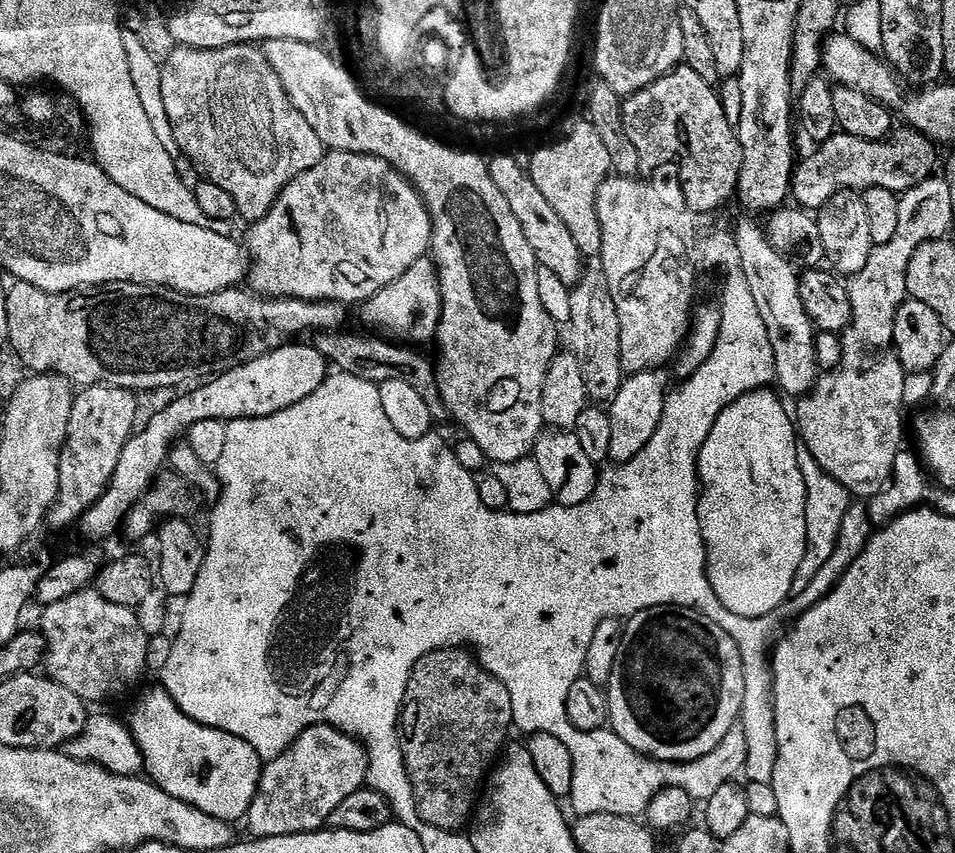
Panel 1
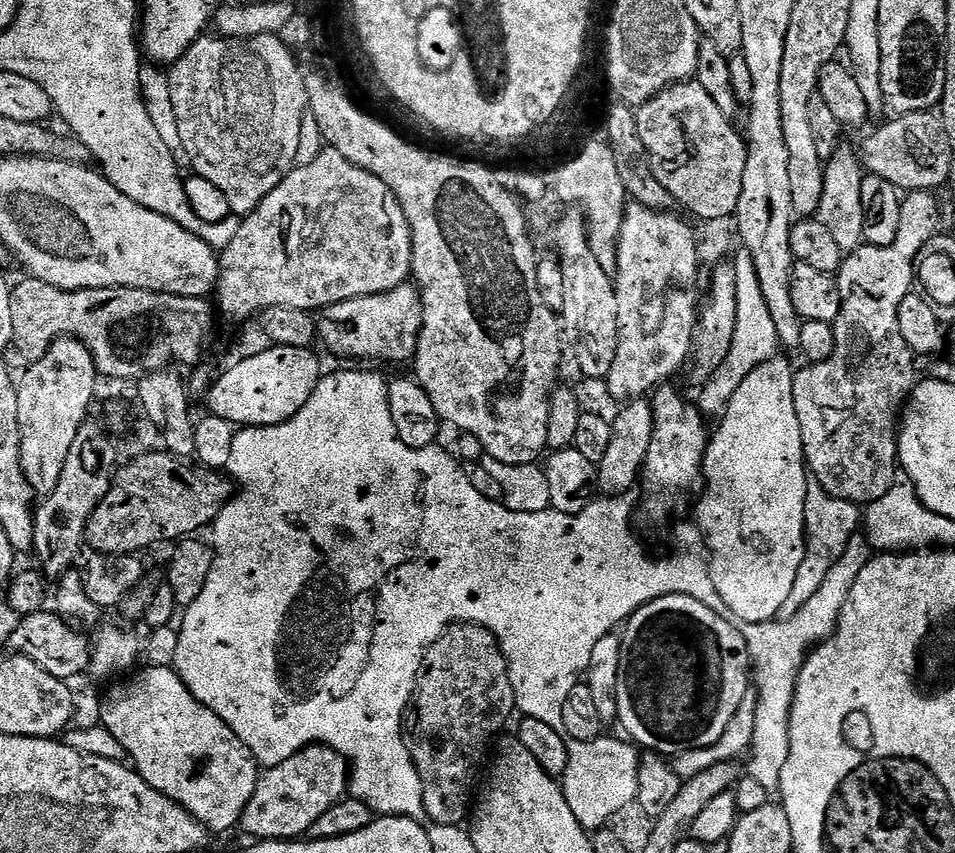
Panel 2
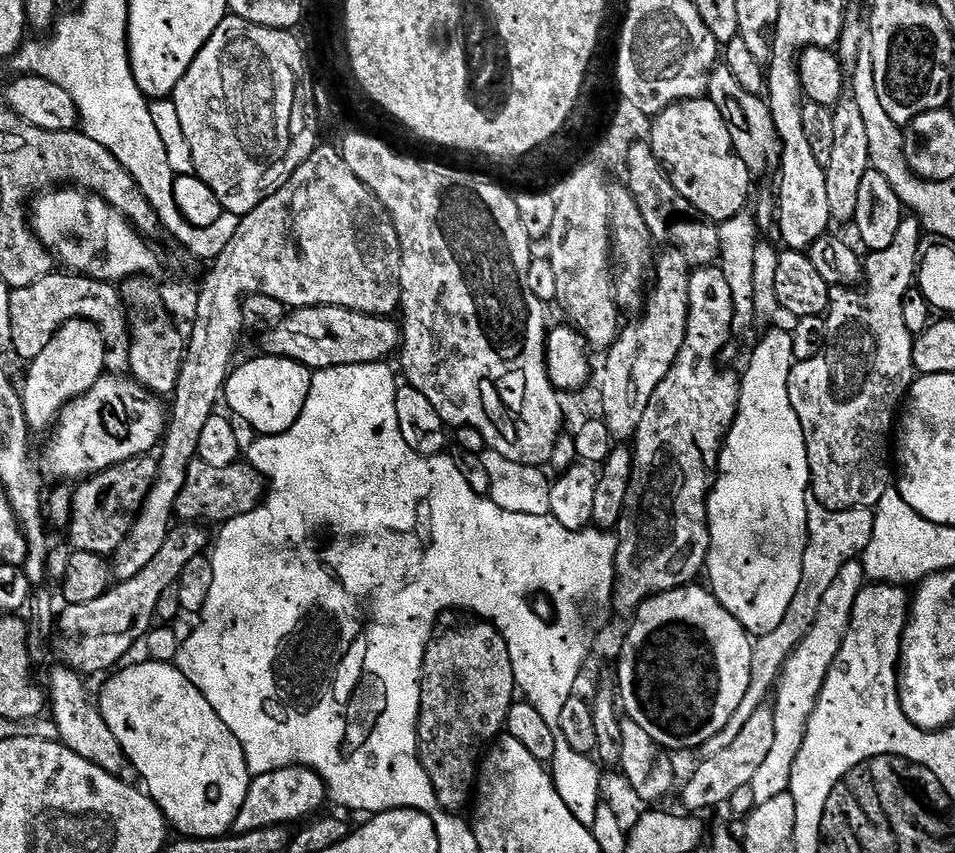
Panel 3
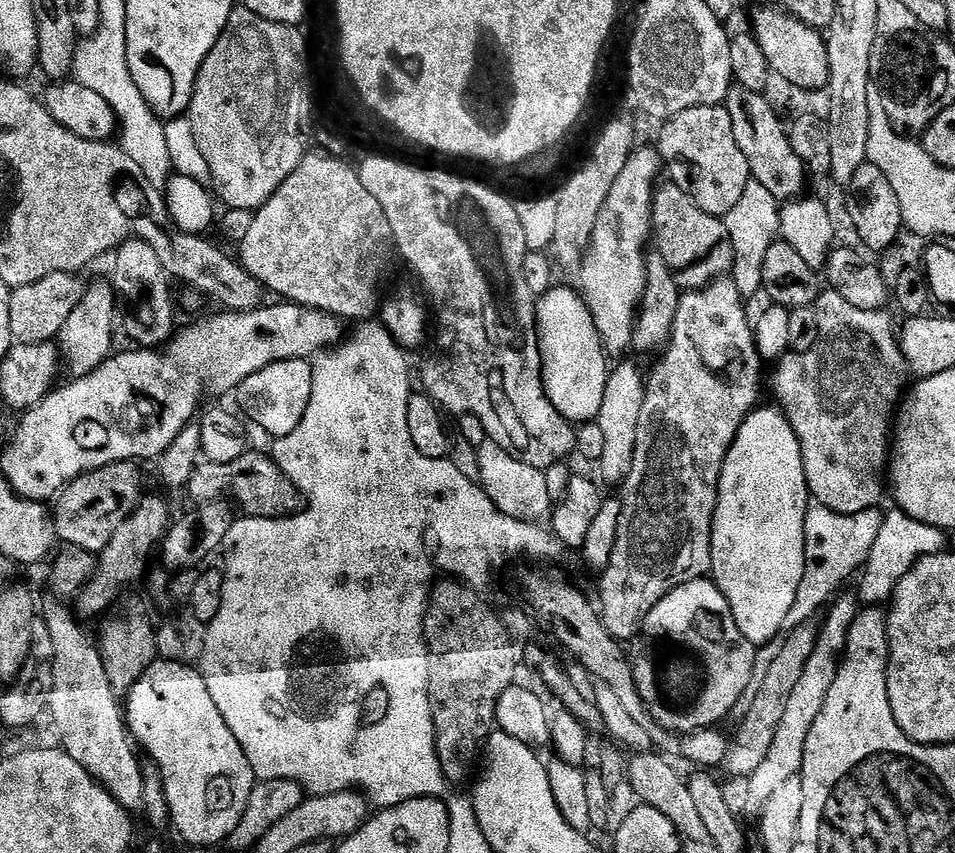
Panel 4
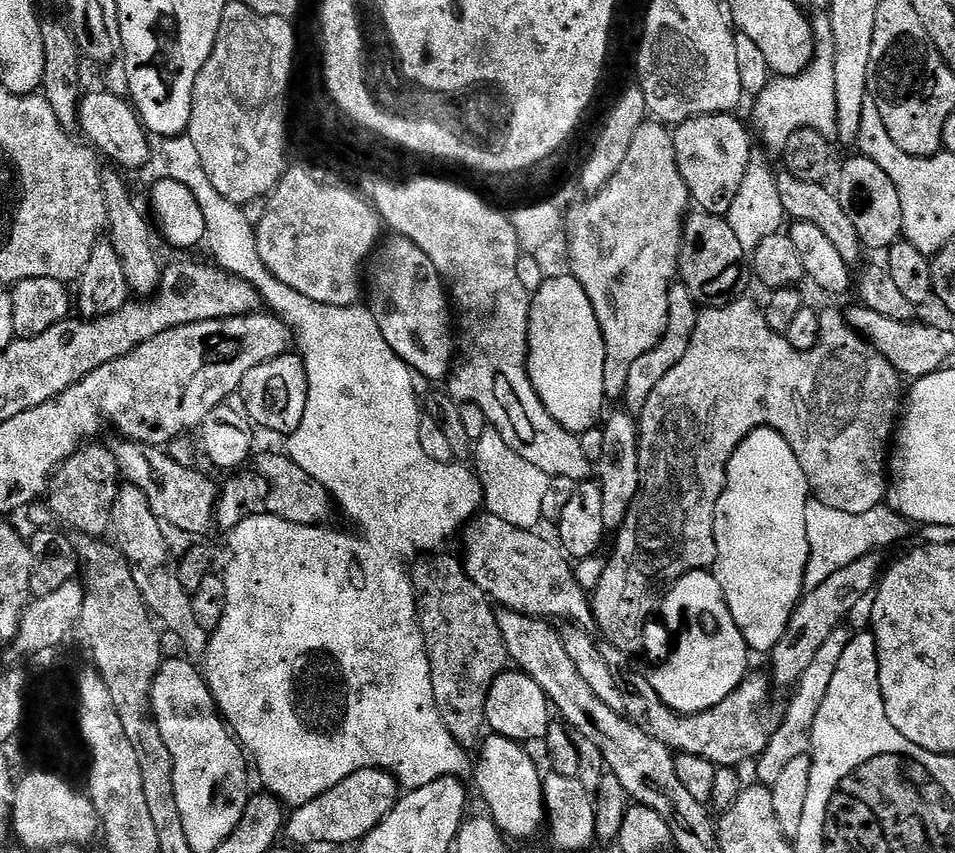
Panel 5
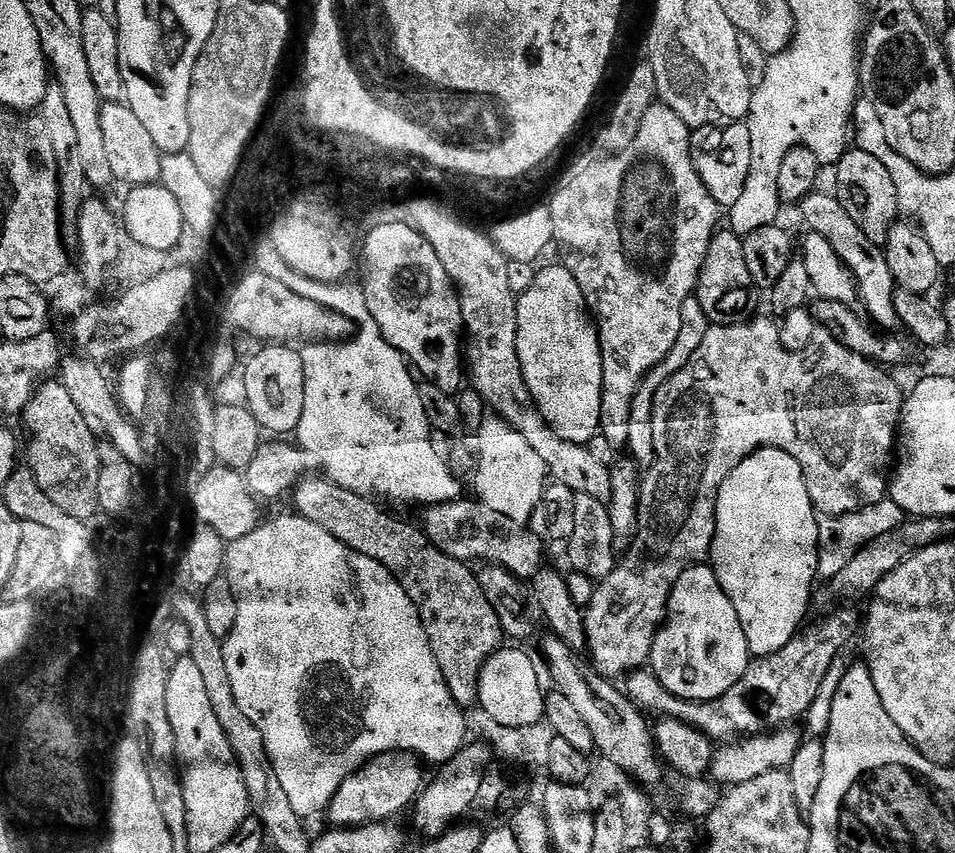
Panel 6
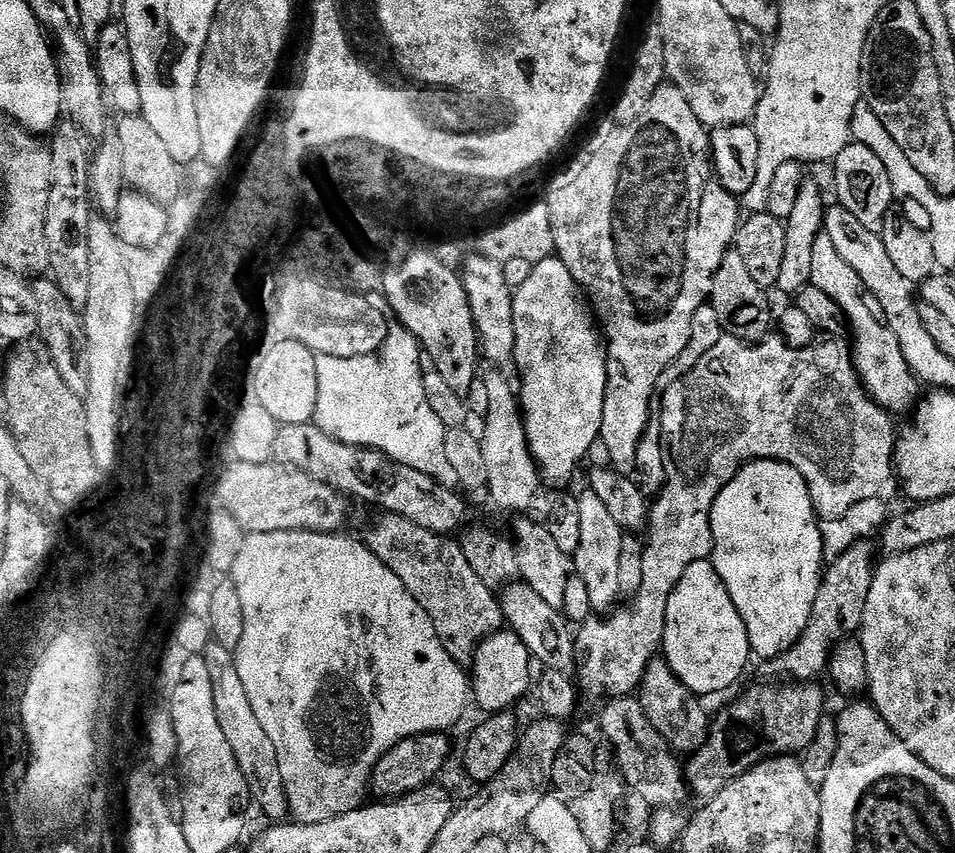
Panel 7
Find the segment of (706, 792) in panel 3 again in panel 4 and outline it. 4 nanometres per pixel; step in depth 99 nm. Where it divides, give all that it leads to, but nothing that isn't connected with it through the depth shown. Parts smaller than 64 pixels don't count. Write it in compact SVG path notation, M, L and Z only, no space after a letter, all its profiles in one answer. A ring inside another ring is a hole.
M809 622L791 629L779 641L780 649L776 656L768 660L768 665L764 668L764 673L759 673L758 679L754 684L754 691L747 701L748 709L744 712L744 717L740 720L740 729L736 732L736 737L731 737L728 745L728 753L724 755L723 771L728 771L729 777L750 776L754 770L758 769L766 759L766 754L773 745L774 736L778 732L778 726L781 725L782 714L786 714L786 702L790 694L794 692L794 686L798 684L798 678L802 678L804 667L808 661L808 656L812 652L812 647L816 645L818 639L818 628L815 623ZM785 639L785 640L784 640ZM784 640L784 641L783 641ZM760 680L760 681L759 681ZM756 688L756 693L755 692Z

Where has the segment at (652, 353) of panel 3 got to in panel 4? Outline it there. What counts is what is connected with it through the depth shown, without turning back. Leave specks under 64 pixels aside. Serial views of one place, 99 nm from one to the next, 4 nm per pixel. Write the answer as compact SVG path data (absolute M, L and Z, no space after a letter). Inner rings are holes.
M620 364L611 369L606 382L606 392L602 394L602 410L598 410L595 422L602 428L603 453L598 469L599 479L608 484L623 485L624 479L630 474L630 466L634 458L634 446L638 438L638 414L642 414L644 401L645 377L632 364Z

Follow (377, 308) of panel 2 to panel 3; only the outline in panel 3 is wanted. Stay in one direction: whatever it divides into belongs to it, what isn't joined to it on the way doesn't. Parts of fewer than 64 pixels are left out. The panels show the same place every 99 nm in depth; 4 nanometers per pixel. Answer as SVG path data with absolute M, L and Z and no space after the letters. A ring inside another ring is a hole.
M314 306L313 308L297 308L289 311L278 325L265 331L263 351L269 356L290 358L294 362L304 364L307 368L319 370L334 366L354 366L355 364L378 364L387 361L388 355L395 353L402 343L402 328L395 319L381 318L362 314L354 310L346 310L338 306Z

